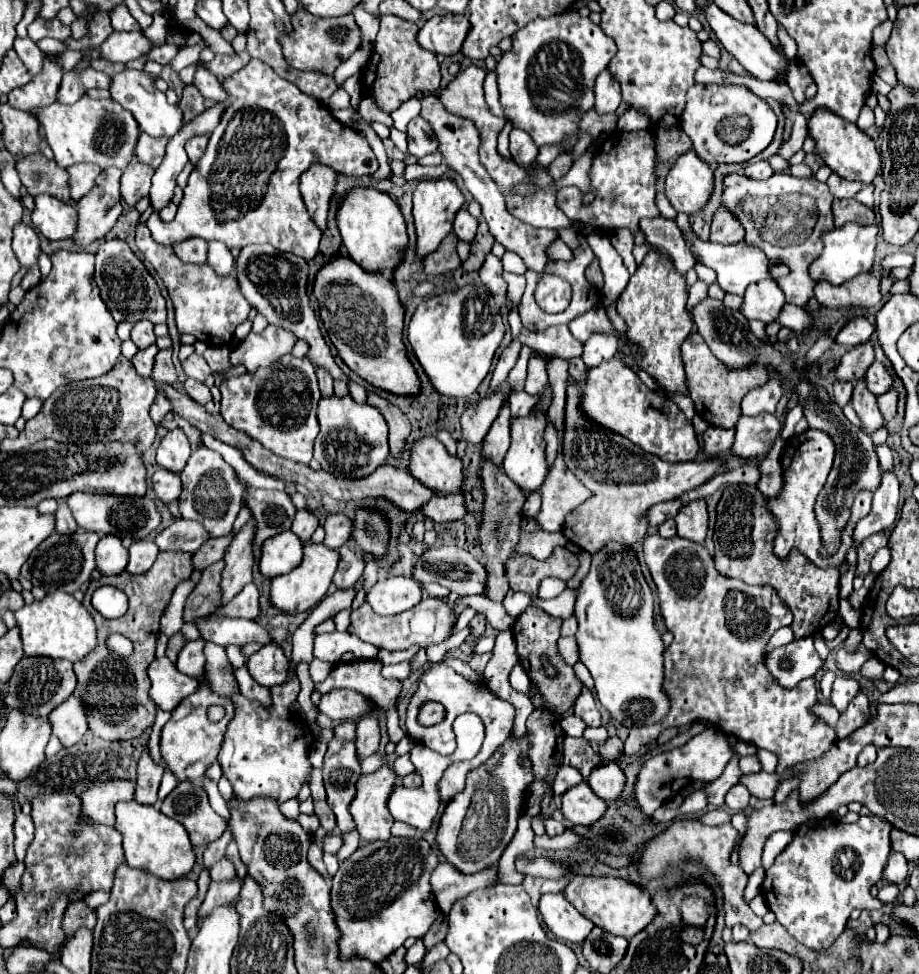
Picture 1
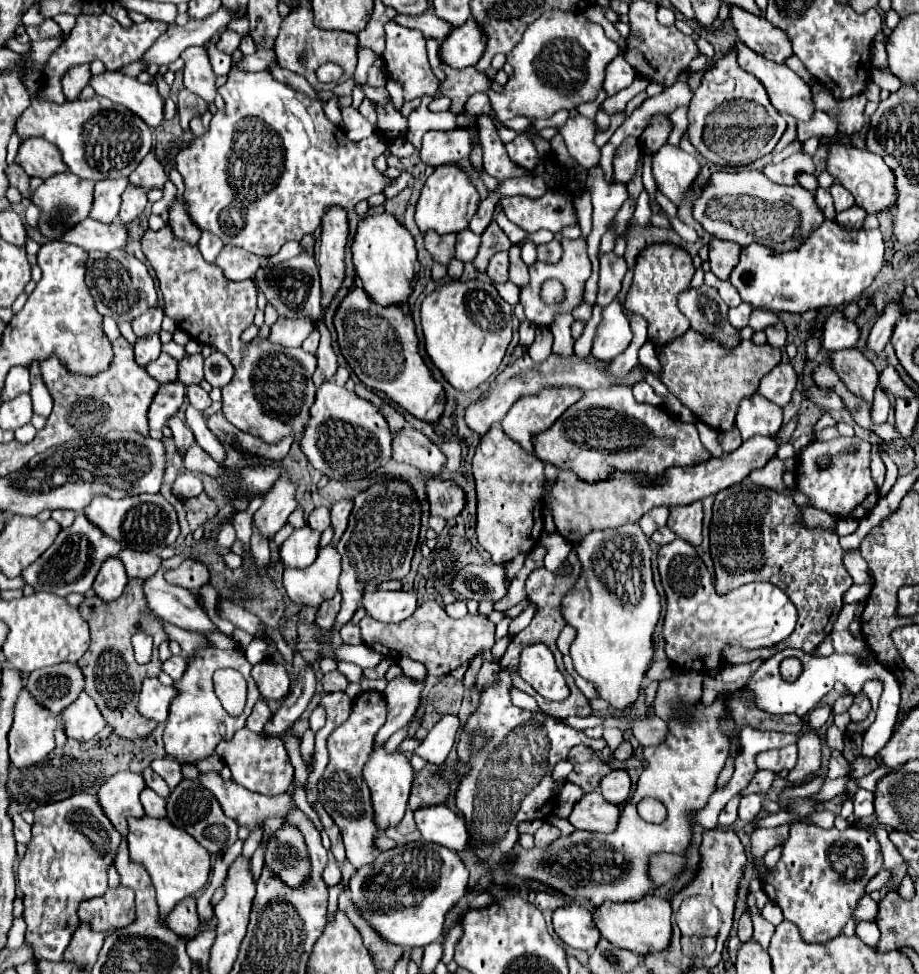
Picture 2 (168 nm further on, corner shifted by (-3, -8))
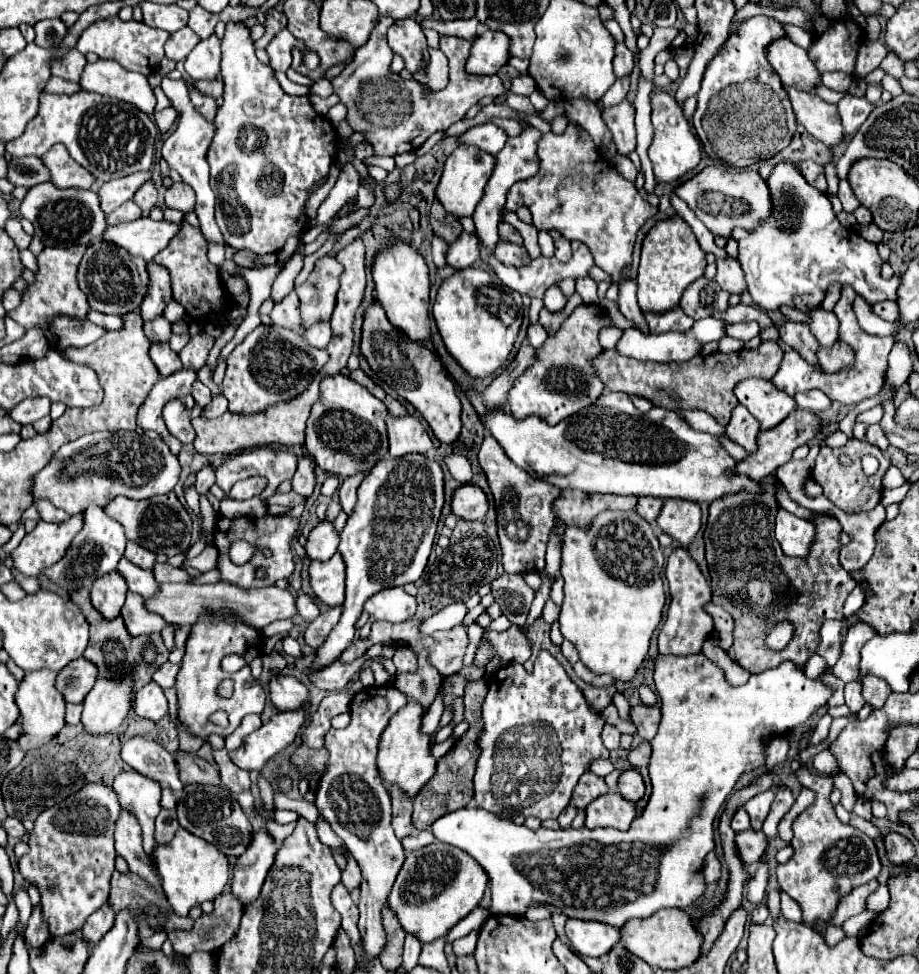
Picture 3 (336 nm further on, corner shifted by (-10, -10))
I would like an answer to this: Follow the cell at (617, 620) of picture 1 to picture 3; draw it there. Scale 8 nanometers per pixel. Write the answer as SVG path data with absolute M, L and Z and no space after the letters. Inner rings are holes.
M600 512L588 530L566 526L560 562L564 578L560 630L594 674L612 674L622 682L634 678L648 654L650 636L662 620L666 602L662 566L658 538L636 512Z

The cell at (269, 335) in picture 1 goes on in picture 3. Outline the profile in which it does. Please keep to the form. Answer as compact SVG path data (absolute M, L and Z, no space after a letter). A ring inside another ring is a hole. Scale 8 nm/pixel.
M324 256L316 260L316 266L310 272L308 280L296 286L304 328L314 324L314 320L328 320L332 316L342 272L344 266L336 258Z

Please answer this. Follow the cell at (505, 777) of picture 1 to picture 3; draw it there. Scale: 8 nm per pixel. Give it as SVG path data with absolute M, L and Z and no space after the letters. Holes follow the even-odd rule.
M548 652L538 654L532 674L522 664L498 668L488 688L482 706L482 756L474 776L478 808L506 818L514 814L538 816L542 820L558 818L568 806L578 778L590 770L590 762L609 758L610 752L600 740L604 728L600 712L586 702L582 690ZM552 728L556 738L552 738ZM556 746L560 748L558 756Z

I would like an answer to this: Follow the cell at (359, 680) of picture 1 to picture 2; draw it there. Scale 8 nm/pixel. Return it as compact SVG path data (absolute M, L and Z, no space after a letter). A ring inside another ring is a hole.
M339 670L329 672L329 674L323 676L323 690L327 694L331 694L331 692L345 692L347 686L349 686L349 680Z

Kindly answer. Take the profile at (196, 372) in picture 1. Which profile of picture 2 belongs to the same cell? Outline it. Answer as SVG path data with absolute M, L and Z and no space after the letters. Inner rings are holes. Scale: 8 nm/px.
M185 356L179 362L179 382L191 386L191 384L201 384L203 380L205 380L203 356Z

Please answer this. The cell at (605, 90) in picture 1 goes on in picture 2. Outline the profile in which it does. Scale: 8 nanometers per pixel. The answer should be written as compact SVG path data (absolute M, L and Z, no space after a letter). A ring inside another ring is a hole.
M619 54L619 56L617 56L615 60L611 60L609 66L607 66L603 90L607 92L607 96L613 96L613 94L617 94L619 90L627 88L633 80L635 80L635 72L631 70L631 66L627 66L627 62L623 62L623 56Z

